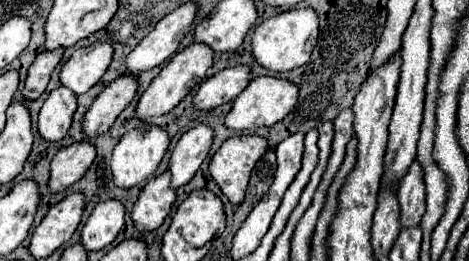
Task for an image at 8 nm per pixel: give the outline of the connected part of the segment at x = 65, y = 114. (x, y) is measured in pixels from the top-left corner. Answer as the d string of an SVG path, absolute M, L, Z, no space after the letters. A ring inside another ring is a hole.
M63 86L53 90L39 112L37 120L39 136L47 142L63 140L69 132L75 108L77 108L77 96L71 90Z

